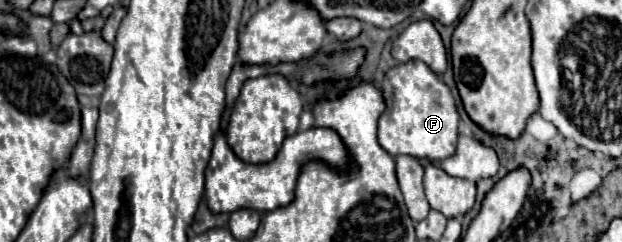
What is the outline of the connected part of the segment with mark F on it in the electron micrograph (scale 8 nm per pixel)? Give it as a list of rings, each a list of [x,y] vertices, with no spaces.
[[[410,60],[408,64],[390,68],[382,80],[382,92],[386,110],[378,122],[378,142],[388,154],[408,154],[414,158],[442,162],[456,152],[460,116],[454,96],[422,60]]]

